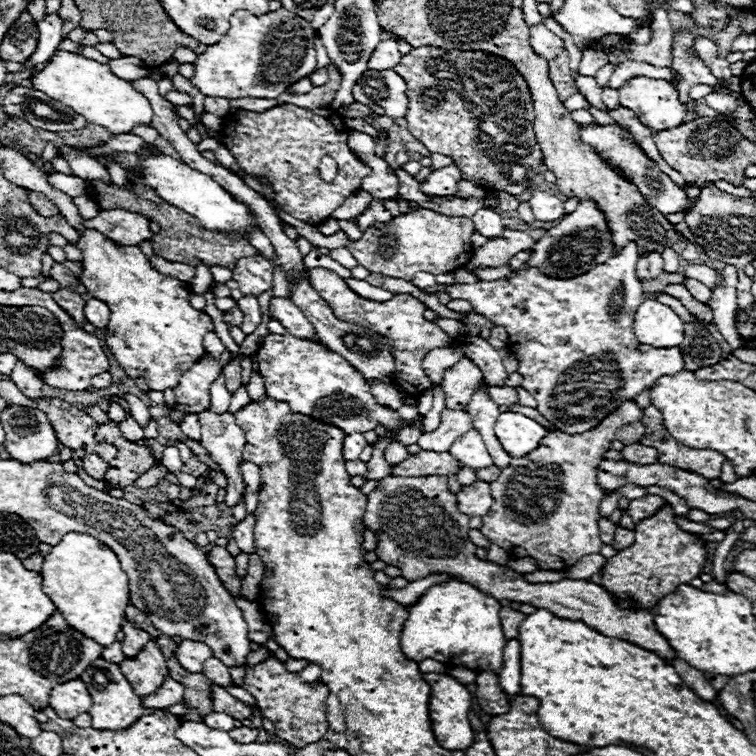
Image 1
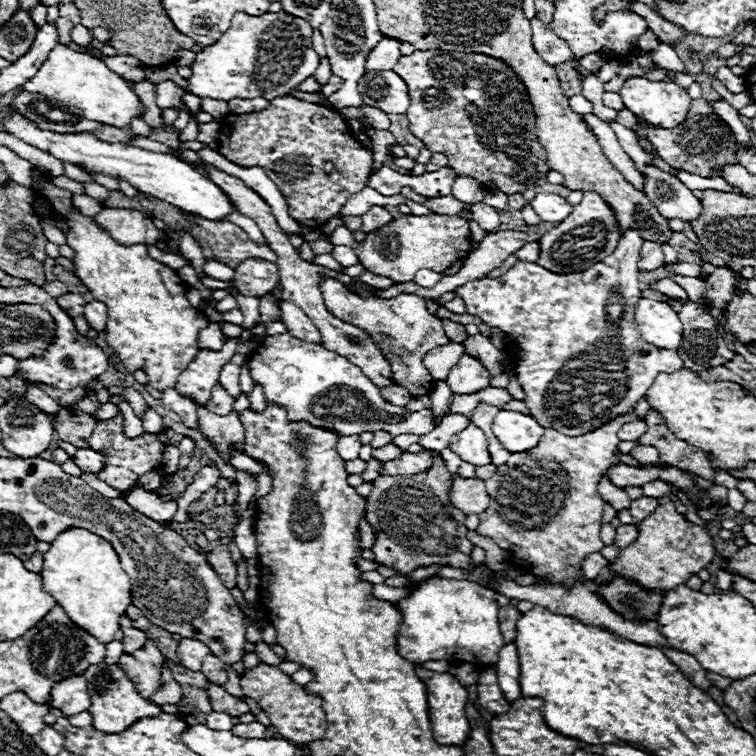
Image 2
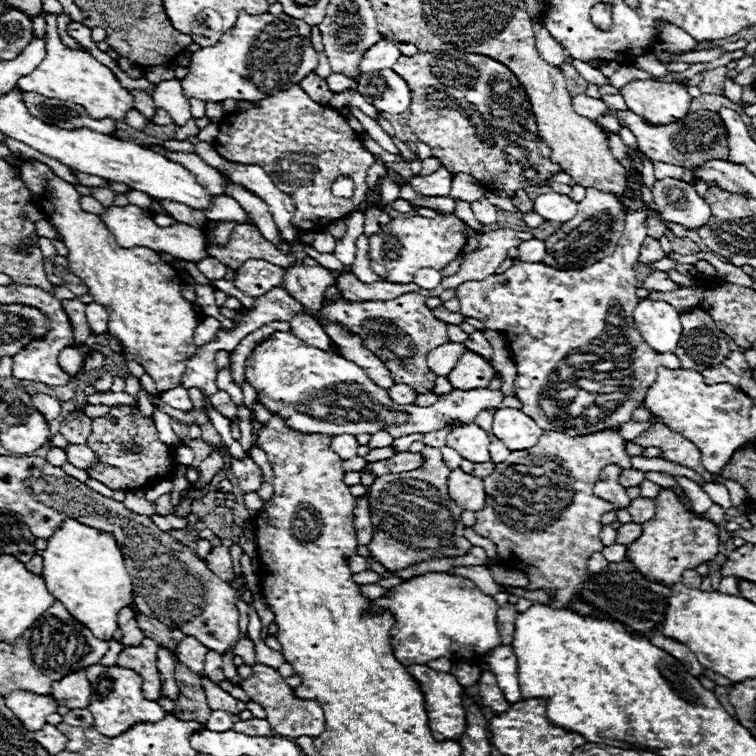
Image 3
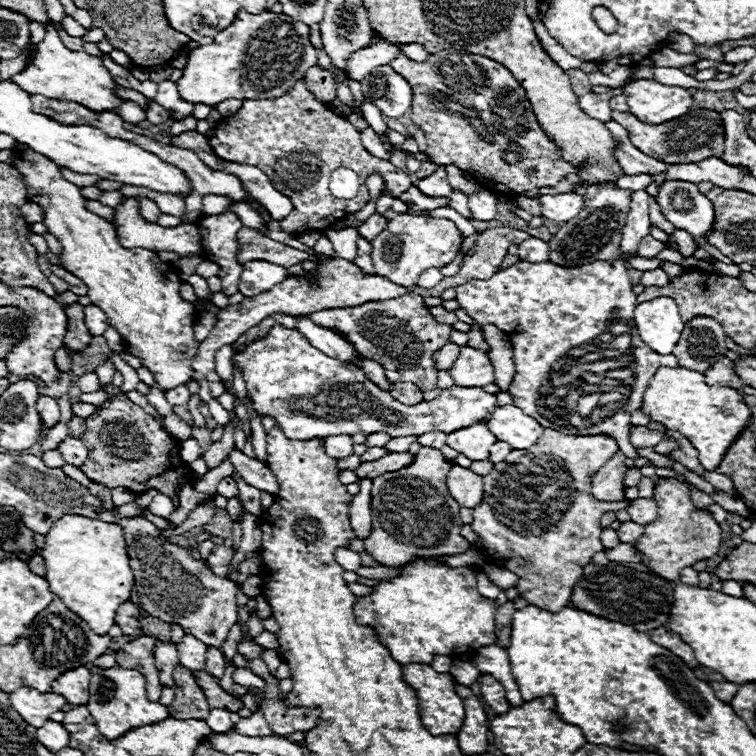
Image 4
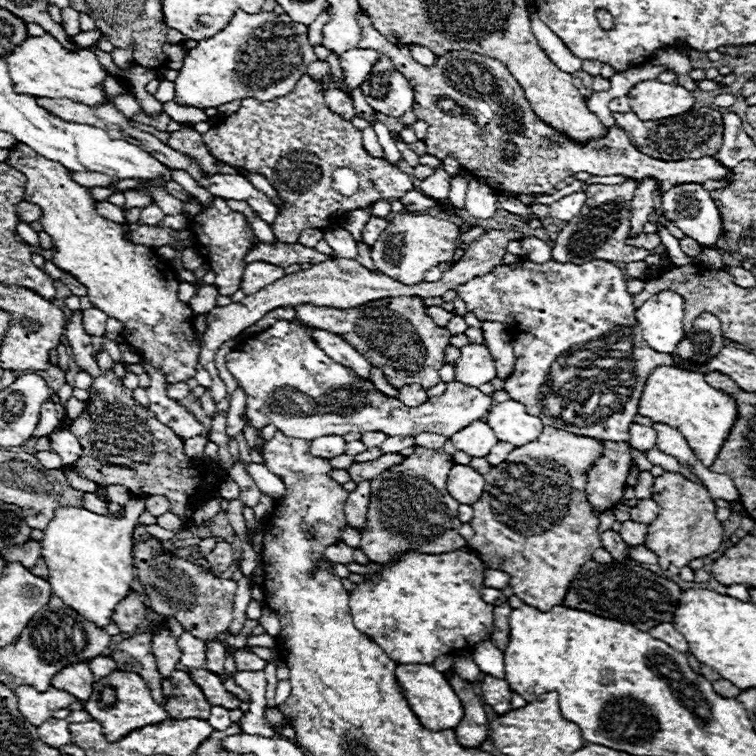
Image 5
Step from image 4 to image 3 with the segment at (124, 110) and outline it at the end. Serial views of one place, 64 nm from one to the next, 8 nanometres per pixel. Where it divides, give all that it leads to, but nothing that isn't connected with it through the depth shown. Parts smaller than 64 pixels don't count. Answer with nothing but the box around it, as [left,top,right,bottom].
[124,110,146,130]

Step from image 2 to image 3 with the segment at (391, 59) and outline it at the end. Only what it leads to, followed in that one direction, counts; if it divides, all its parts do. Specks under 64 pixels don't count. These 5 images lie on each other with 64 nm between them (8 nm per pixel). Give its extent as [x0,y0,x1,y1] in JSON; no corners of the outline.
[358,38,400,74]

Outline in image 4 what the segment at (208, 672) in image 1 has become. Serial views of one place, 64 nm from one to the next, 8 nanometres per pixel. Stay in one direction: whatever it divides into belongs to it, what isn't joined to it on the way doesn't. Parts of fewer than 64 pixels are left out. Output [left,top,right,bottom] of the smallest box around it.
[206,646,224,678]

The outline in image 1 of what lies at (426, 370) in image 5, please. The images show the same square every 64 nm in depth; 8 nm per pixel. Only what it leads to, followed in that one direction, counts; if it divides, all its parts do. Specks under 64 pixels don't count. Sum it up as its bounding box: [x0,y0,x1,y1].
[310,268,452,396]

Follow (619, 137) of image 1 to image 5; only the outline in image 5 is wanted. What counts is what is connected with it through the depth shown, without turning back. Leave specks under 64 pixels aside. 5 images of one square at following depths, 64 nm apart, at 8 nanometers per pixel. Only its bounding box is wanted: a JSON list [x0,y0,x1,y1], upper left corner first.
[662,184,722,246]

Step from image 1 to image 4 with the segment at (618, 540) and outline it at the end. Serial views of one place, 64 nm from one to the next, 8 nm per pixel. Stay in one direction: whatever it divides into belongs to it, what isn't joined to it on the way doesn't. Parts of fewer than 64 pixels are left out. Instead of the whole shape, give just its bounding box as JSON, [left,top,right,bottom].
[618,522,644,544]

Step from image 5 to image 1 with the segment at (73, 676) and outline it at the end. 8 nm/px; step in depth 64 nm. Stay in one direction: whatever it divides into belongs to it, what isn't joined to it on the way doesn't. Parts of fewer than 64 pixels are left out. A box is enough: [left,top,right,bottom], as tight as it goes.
[50,680,92,720]

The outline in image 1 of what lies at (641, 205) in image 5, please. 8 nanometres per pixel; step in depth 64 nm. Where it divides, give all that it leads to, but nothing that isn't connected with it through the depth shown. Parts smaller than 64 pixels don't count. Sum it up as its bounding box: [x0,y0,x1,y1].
[446,242,684,434]

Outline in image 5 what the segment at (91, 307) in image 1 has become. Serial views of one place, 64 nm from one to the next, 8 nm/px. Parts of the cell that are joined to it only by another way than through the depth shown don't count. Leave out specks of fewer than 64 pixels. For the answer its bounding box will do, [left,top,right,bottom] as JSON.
[82,308,108,336]

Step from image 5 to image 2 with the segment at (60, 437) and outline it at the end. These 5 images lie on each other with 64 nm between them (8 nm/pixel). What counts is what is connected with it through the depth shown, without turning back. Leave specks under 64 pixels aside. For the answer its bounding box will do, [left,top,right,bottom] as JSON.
[72,448,104,474]

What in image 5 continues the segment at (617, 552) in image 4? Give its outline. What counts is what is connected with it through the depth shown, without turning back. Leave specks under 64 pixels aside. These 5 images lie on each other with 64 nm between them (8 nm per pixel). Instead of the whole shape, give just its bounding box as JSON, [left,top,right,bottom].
[632,546,658,564]

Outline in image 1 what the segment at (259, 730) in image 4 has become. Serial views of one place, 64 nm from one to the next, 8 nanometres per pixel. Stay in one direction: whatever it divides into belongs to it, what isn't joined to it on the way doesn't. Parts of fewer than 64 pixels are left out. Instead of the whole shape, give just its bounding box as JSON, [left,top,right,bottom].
[230,728,258,742]

